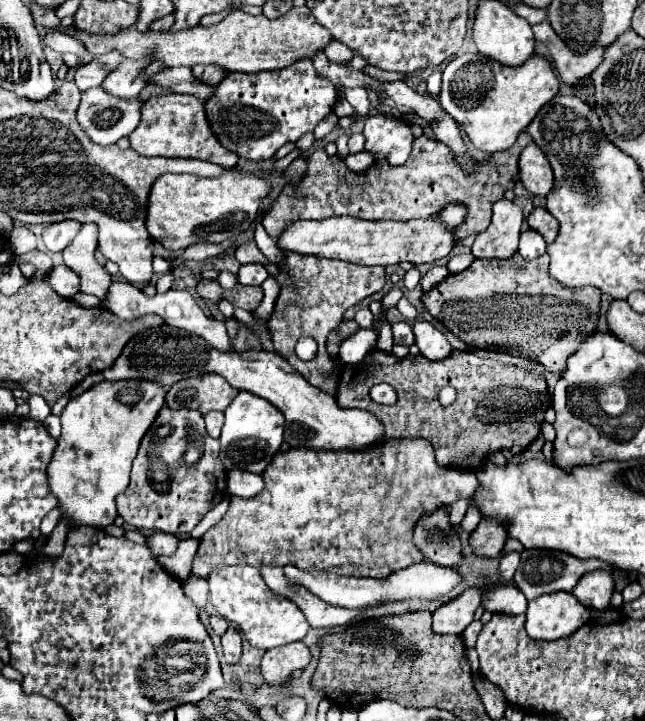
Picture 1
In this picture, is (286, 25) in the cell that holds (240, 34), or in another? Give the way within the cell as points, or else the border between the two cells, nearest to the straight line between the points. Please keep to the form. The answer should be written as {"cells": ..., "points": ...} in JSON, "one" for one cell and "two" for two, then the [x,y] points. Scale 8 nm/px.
{"cells":"one","points":[[248,36]]}

